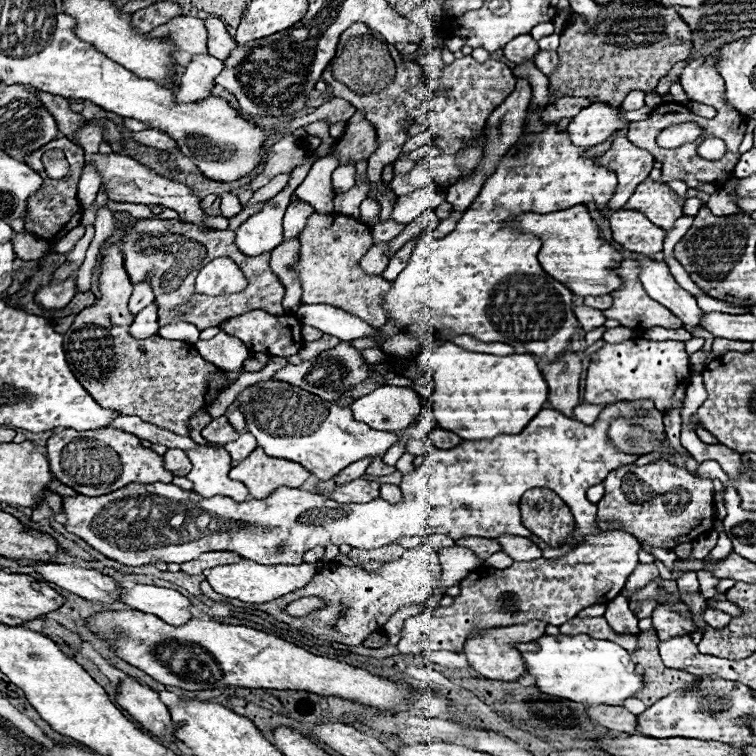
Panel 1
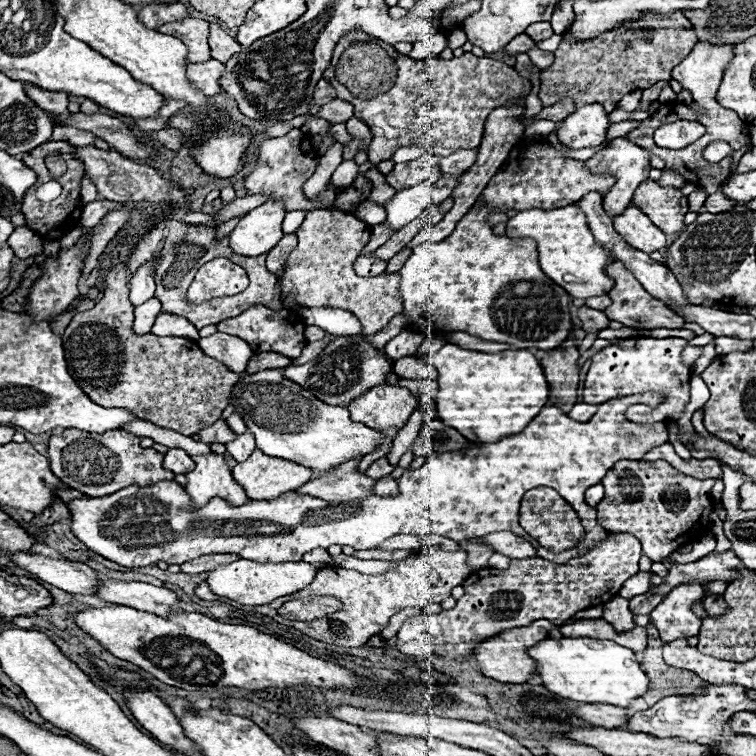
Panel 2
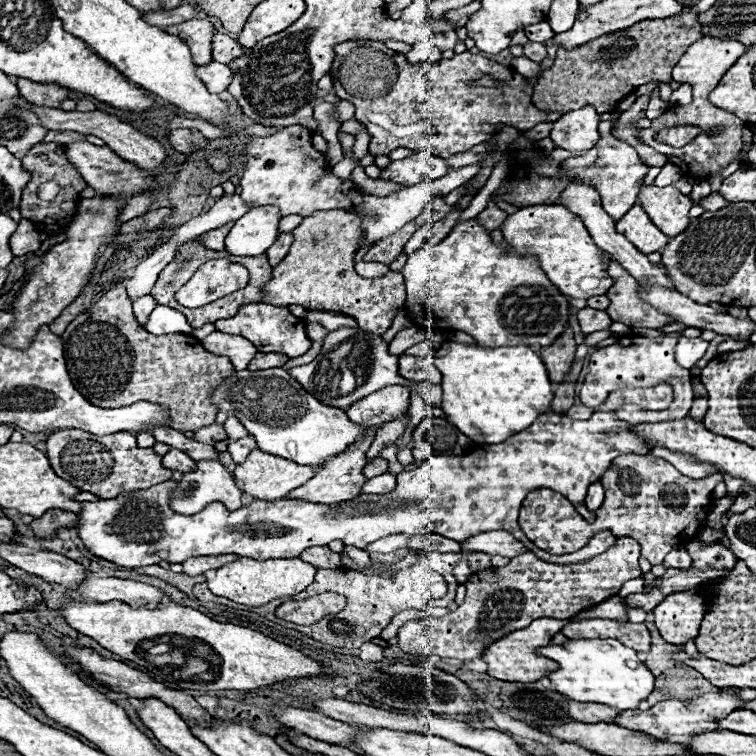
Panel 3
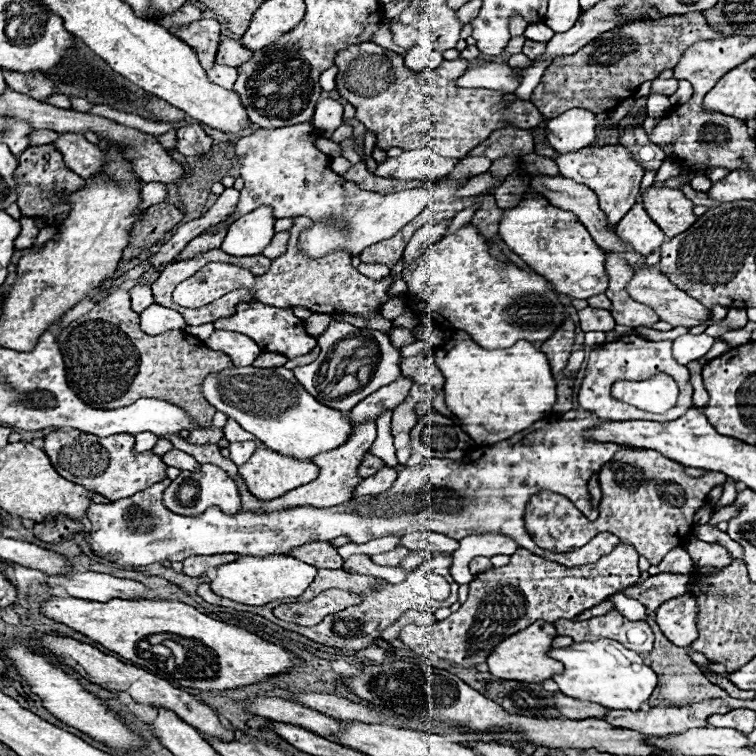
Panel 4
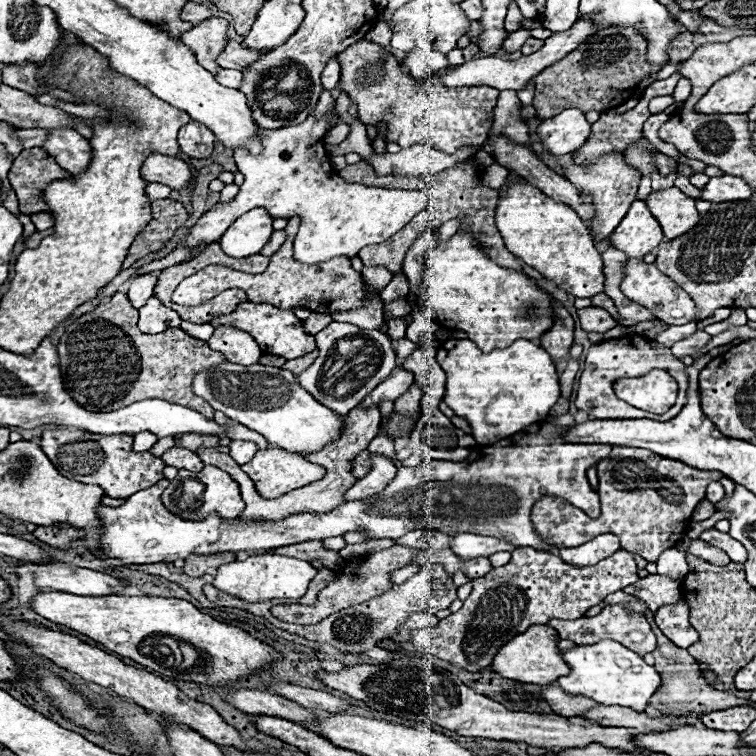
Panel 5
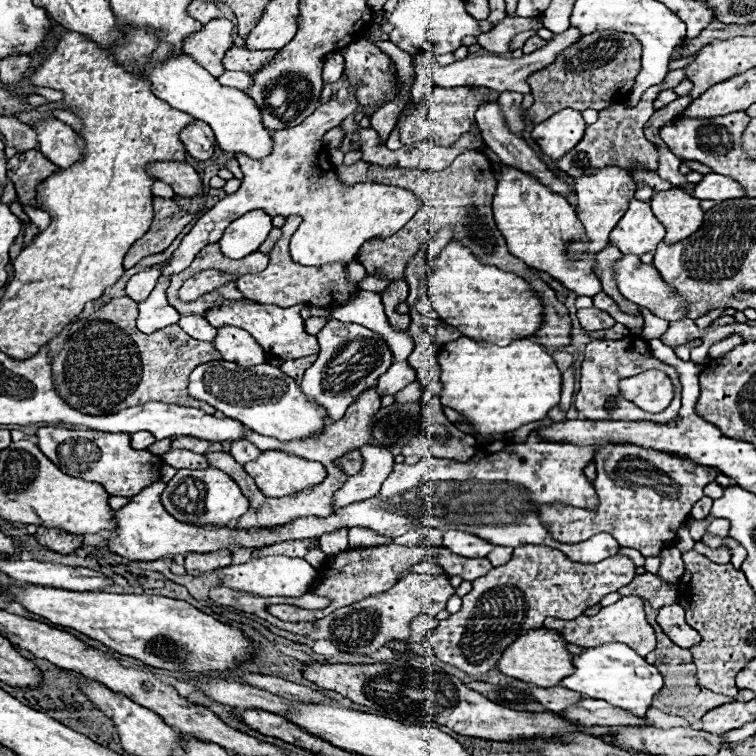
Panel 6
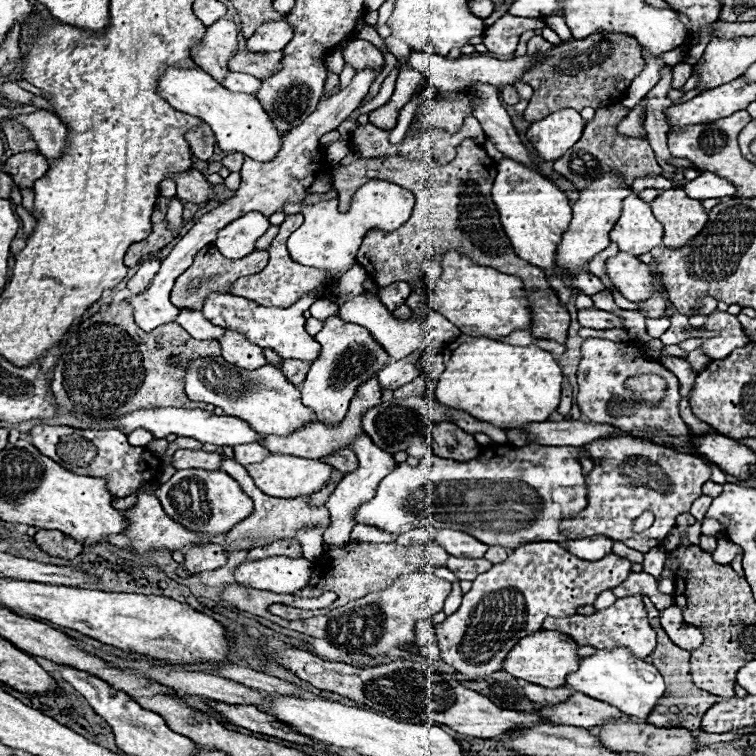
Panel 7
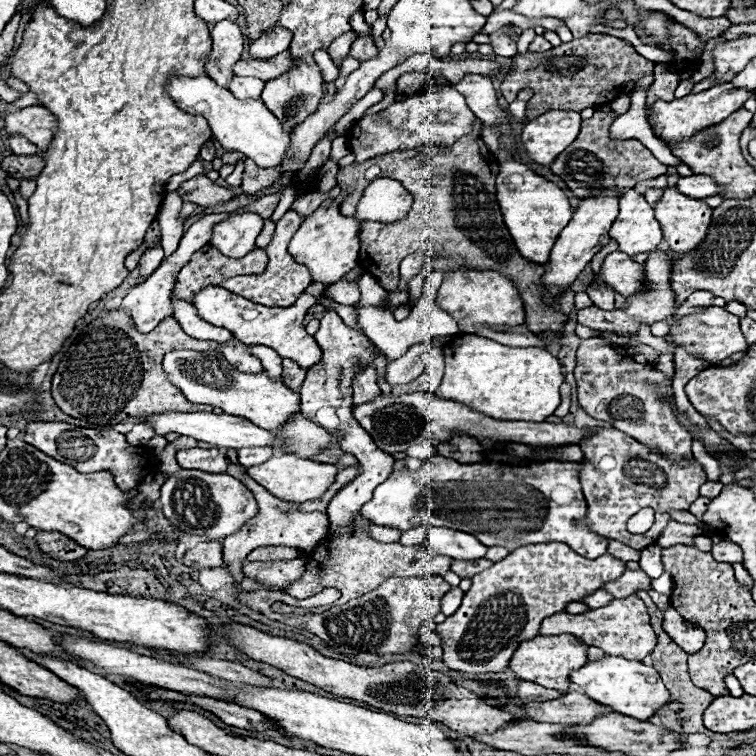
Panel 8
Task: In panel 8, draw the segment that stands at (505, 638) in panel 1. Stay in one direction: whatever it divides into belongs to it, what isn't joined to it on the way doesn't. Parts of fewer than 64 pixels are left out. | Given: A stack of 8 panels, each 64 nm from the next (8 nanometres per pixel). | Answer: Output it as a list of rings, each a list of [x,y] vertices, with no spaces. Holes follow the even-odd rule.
[[[556,634],[556,636],[536,636],[534,640],[524,640],[514,656],[510,658],[510,670],[514,672],[516,678],[528,680],[542,684],[544,688],[554,688],[560,692],[568,692],[570,686],[570,672],[582,668],[588,658],[586,658],[586,644],[580,642],[580,638],[572,634]]]

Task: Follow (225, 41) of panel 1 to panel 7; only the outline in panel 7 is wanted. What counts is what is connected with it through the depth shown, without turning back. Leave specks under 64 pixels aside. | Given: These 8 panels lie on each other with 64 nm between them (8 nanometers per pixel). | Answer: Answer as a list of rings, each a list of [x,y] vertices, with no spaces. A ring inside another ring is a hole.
[[[236,52],[230,62],[228,68],[232,72],[244,72],[244,74],[252,74],[256,78],[264,78],[270,76],[270,72],[274,72],[282,60],[282,52]]]

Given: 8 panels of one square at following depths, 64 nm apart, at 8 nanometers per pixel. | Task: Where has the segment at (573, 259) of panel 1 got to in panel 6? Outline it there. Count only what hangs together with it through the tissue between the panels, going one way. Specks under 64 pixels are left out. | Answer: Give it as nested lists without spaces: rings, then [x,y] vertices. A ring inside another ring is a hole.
[[[502,166],[492,208],[498,230],[506,238],[506,244],[514,256],[524,260],[534,270],[548,272],[566,290],[578,296],[596,296],[598,292],[602,292],[598,274],[594,272],[594,256],[580,256],[578,260],[572,260],[566,252],[566,244],[570,244],[570,240],[586,240],[582,224],[578,224],[578,216],[568,200],[552,194],[532,176],[516,168]]]

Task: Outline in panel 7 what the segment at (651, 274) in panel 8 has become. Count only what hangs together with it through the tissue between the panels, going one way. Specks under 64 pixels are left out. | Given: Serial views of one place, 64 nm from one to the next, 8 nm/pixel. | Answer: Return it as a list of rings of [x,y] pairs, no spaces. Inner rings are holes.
[[[654,292],[648,302],[640,304],[640,310],[648,312],[650,318],[662,318],[666,312],[666,292]],[[596,308],[578,310],[578,322],[582,324],[582,328],[594,328],[594,330],[608,330],[622,326],[622,320],[618,316]]]

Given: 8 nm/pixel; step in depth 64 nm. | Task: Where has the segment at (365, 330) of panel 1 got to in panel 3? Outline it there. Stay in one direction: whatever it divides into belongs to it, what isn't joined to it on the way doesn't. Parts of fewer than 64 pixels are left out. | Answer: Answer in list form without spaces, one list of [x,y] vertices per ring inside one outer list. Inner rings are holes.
[[[308,310],[304,320],[306,322],[318,322],[324,328],[328,328],[329,331],[342,328],[342,326],[346,326],[346,328],[356,328],[358,326],[352,316],[342,314],[342,312],[332,312],[332,310]]]

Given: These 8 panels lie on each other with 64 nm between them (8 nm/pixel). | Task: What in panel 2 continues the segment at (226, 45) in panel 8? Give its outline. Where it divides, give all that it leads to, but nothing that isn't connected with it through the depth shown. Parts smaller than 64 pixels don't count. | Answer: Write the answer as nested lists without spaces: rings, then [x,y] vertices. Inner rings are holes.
[[[184,18],[170,24],[164,24],[156,28],[162,34],[170,34],[180,38],[188,48],[188,62],[202,62],[210,60],[210,48],[208,48],[208,22],[198,18]]]

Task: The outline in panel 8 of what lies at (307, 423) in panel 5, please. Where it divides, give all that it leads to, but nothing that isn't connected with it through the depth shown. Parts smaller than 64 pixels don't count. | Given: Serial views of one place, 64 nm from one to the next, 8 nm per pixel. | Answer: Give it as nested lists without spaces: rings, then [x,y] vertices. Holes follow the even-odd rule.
[[[174,350],[168,352],[162,360],[162,366],[174,386],[182,390],[182,394],[194,404],[212,404],[214,408],[222,408],[230,416],[240,416],[250,420],[262,430],[284,428],[284,424],[302,414],[300,396],[292,388],[288,388],[282,380],[272,380],[264,370],[260,374],[238,372],[228,360],[218,352],[194,352],[194,350]]]

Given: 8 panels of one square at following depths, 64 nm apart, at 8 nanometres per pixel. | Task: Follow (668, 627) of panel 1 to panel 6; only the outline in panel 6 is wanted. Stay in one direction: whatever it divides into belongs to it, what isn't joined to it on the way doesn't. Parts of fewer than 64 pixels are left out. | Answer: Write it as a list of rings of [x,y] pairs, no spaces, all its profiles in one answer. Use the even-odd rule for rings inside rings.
[[[672,604],[672,606],[662,606],[658,610],[656,622],[660,624],[660,628],[666,632],[666,636],[678,644],[680,648],[692,648],[700,642],[700,634],[690,628],[686,624],[686,612],[680,604]]]

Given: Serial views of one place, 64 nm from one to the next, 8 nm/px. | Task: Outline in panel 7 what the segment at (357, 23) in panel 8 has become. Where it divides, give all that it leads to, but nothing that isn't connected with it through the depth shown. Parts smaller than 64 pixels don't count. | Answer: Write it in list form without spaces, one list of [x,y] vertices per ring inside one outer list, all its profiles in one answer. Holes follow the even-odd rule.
[[[360,22],[358,24],[358,28],[356,28],[358,32],[356,32],[356,36],[358,38],[362,38],[362,40],[368,40],[368,42],[372,42],[376,48],[380,48],[382,52],[388,52],[388,48],[386,48],[386,44],[384,44],[384,40],[378,36],[378,32],[372,28],[372,26],[366,26],[364,22]]]

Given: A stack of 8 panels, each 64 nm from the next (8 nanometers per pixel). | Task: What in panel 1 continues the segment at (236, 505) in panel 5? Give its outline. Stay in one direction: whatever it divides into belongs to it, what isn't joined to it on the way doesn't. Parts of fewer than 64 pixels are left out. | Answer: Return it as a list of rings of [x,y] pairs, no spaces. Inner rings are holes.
[[[198,444],[198,448],[186,450],[192,460],[192,472],[186,476],[194,482],[194,492],[210,498],[210,496],[228,496],[234,500],[248,500],[250,492],[242,482],[232,480],[230,468],[232,458],[222,446]]]

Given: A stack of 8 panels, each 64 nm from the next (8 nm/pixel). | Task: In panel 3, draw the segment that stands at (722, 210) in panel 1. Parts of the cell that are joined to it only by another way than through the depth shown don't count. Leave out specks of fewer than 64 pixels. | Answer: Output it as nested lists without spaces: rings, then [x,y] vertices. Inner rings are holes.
[[[714,192],[714,196],[704,198],[704,200],[700,202],[700,206],[702,206],[704,210],[714,212],[714,210],[718,210],[718,208],[726,208],[726,200],[722,200],[722,196],[718,196],[718,194]]]

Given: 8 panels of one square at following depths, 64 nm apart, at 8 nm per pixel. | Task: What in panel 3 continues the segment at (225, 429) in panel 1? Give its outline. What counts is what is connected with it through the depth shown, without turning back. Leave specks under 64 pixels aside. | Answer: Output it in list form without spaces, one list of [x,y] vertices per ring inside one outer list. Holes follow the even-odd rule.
[[[212,424],[206,428],[200,428],[198,432],[194,432],[194,440],[202,442],[202,444],[216,444],[220,440],[228,440],[226,430],[222,424]]]

